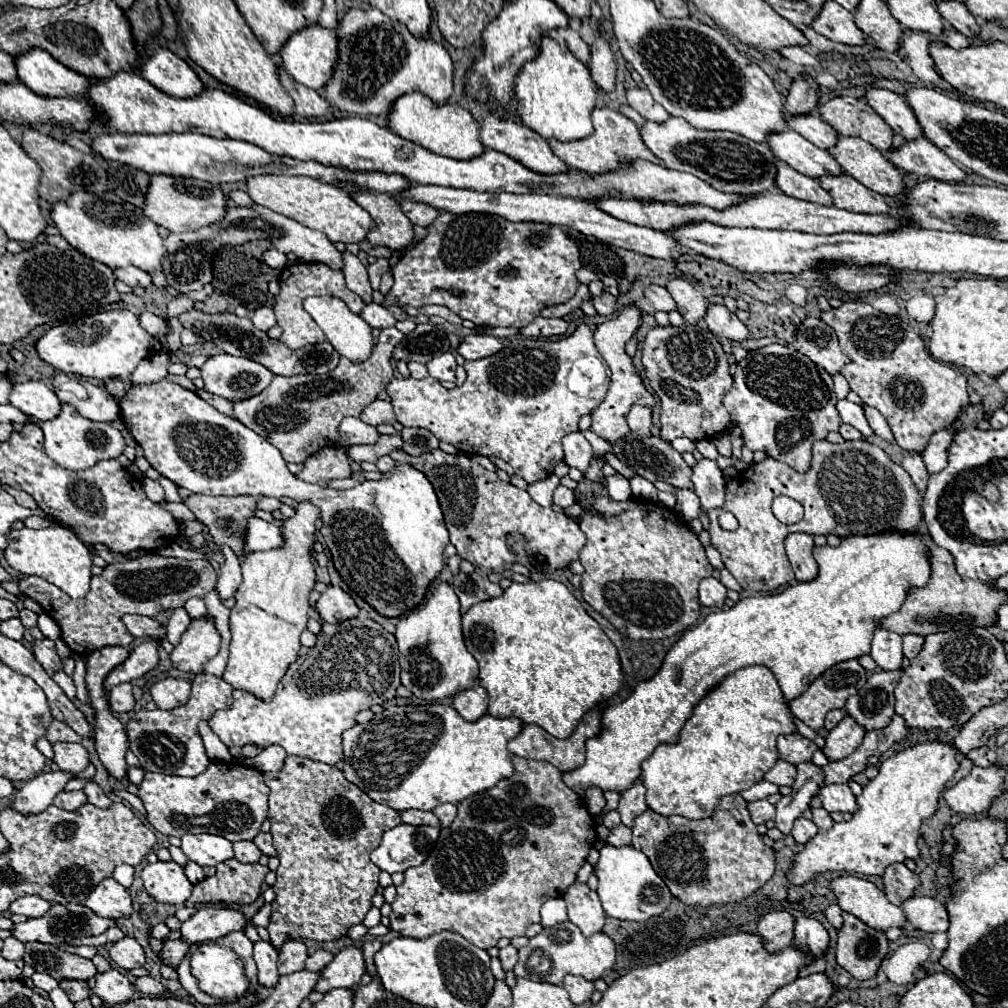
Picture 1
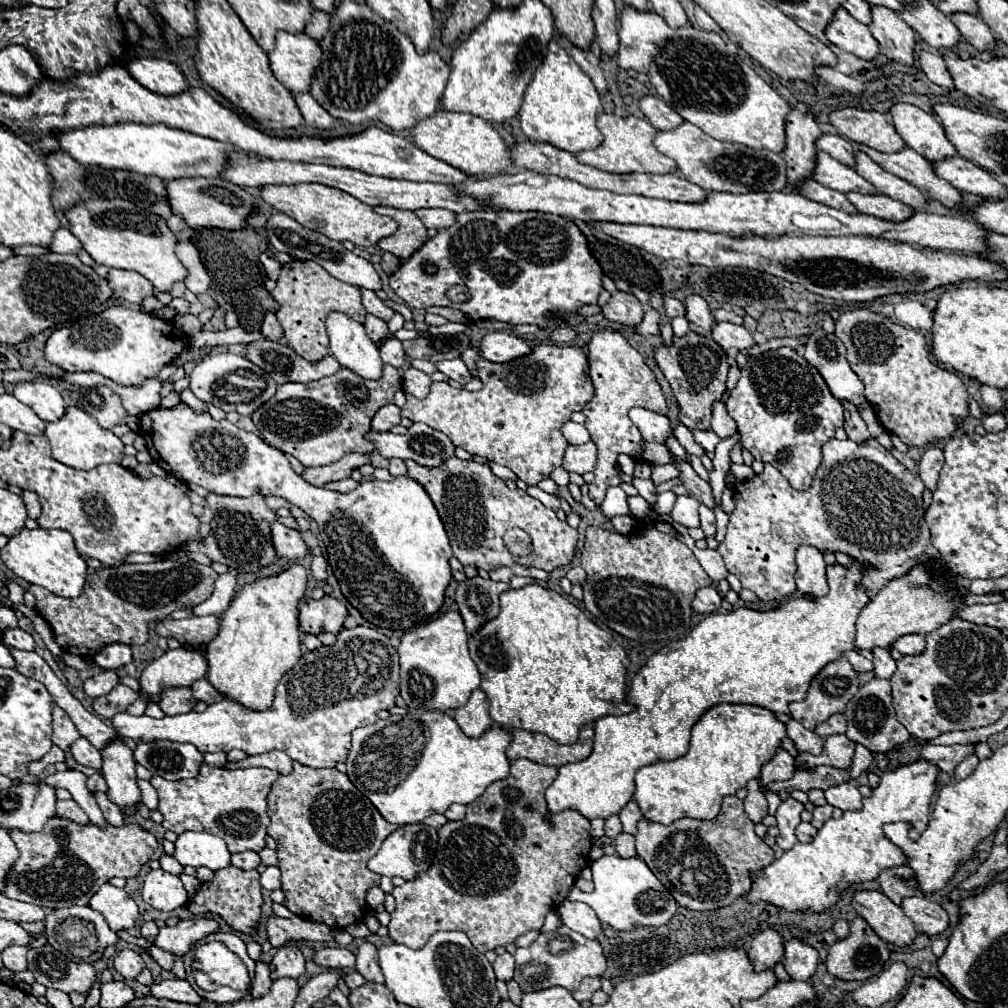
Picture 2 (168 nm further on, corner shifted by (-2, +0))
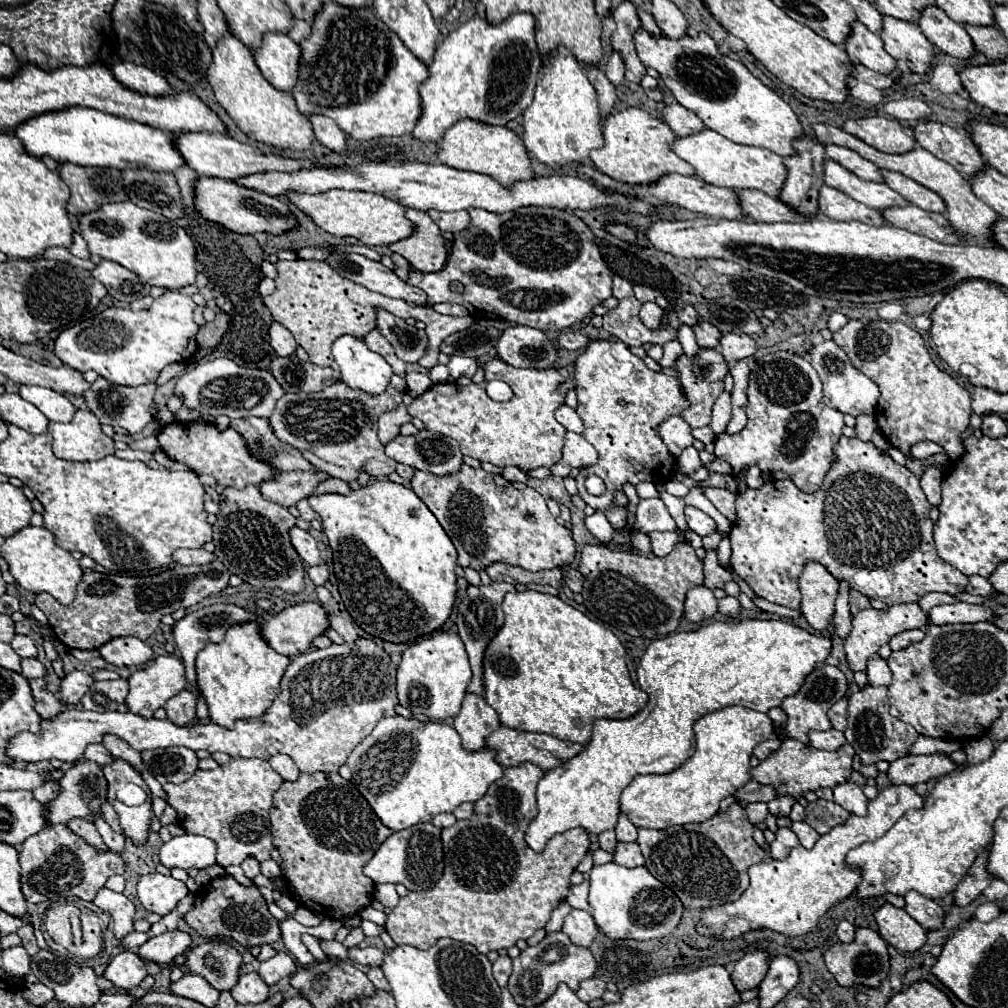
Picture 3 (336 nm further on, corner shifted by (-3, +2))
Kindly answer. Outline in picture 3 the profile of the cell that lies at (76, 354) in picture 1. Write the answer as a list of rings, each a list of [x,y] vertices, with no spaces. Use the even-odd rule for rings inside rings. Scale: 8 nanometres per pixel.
[[[164,292],[148,310],[132,312],[130,308],[108,308],[92,322],[76,324],[64,330],[54,344],[56,356],[78,372],[96,370],[102,378],[122,386],[140,386],[156,382],[164,366],[186,362],[196,352],[198,324],[192,320],[196,304],[180,292]]]

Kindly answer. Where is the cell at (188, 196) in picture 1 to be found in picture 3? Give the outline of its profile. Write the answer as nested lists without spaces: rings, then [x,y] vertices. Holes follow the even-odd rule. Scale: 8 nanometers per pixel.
[[[200,178],[196,182],[194,208],[202,218],[222,224],[224,228],[238,234],[266,232],[278,236],[298,226],[296,216],[290,212],[288,204],[284,204],[280,198],[264,196],[262,192],[252,192],[250,188],[240,188],[238,184],[232,184],[232,180],[224,180],[224,178]]]

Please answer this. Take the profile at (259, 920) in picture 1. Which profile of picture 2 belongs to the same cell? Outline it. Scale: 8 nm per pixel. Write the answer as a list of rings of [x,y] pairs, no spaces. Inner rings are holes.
[[[269,916],[267,920],[267,936],[273,948],[279,948],[287,942],[293,940],[307,940],[307,942],[331,942],[333,940],[333,930],[319,924],[319,922],[309,922],[305,918],[293,916],[293,918],[279,918],[279,916]]]

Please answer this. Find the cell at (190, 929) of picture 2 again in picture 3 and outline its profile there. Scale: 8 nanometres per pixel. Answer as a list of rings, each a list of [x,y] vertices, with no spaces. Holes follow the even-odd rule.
[[[172,930],[150,938],[146,944],[142,944],[136,950],[136,956],[154,964],[170,964],[188,946],[190,946],[190,936],[186,932]]]

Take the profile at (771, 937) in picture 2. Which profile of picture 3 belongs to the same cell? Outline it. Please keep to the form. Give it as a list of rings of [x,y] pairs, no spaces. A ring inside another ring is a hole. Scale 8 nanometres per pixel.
[[[760,950],[750,952],[744,958],[740,958],[734,964],[734,970],[730,974],[730,978],[734,982],[734,988],[738,992],[756,988],[756,984],[760,984],[760,980],[764,978],[764,968],[768,968],[768,964],[770,964],[768,954],[760,952]]]

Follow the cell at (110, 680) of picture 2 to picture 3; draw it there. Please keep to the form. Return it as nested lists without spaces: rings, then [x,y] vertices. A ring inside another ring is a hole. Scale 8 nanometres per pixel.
[[[70,672],[70,674],[66,674],[60,682],[62,702],[78,704],[80,698],[84,696],[84,692],[88,692],[92,682],[94,682],[94,678],[90,676],[90,672]]]

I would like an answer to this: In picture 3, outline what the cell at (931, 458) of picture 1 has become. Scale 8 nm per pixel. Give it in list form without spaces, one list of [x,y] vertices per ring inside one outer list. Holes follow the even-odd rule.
[[[928,466],[926,472],[924,472],[924,476],[920,478],[920,486],[922,486],[928,502],[932,506],[936,506],[936,508],[938,508],[938,504],[942,500],[940,498],[940,484],[942,484],[942,472],[940,472],[940,468],[938,466]]]

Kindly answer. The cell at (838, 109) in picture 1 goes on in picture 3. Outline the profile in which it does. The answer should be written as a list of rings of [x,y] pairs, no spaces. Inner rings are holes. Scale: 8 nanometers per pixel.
[[[884,116],[848,120],[844,130],[868,146],[888,154],[904,154],[916,148],[916,140],[896,120],[888,120]]]

